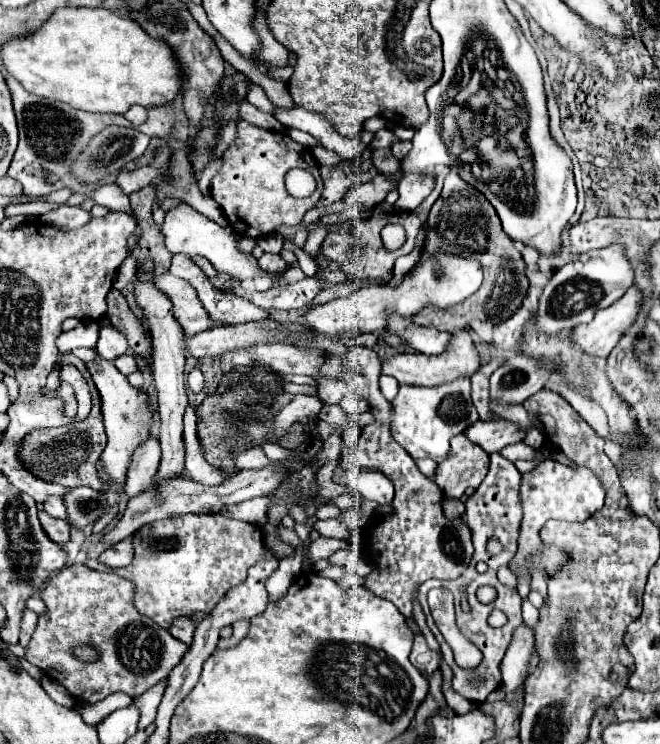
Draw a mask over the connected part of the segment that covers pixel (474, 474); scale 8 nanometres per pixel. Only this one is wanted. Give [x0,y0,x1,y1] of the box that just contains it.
[435,435,489,497]

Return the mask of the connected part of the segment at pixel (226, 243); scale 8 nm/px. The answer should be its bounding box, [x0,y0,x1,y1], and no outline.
[163,203,267,281]

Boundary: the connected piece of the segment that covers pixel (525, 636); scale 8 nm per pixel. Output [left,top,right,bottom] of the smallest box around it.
[501,623,535,695]

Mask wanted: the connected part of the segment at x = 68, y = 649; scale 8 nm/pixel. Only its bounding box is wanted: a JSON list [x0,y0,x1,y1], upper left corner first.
[25,563,189,703]

